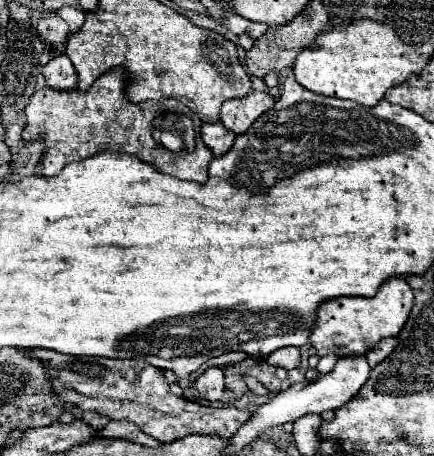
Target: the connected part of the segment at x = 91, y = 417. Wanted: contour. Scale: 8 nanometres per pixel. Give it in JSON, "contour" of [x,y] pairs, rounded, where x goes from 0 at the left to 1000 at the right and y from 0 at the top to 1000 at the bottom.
{"contour":[[[194,904],[194,917],[189,917],[207,939],[217,939],[217,943],[235,943],[253,921],[244,917],[244,912],[235,912],[235,908],[226,908],[226,904]]]}

